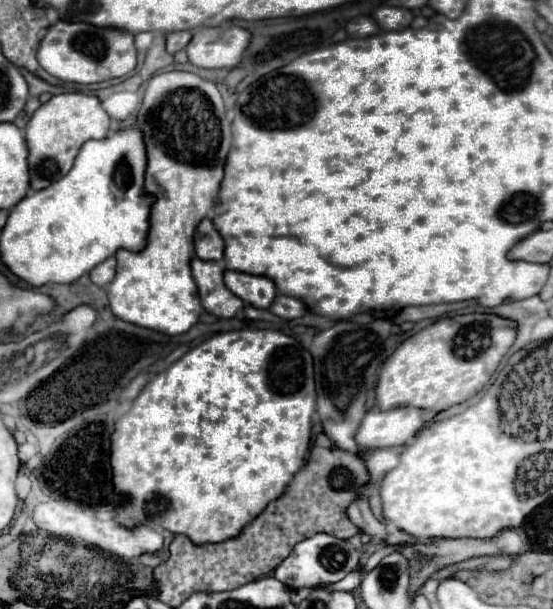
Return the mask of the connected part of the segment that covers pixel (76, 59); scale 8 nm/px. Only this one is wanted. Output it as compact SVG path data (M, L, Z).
M58 20L54 26L48 28L38 48L40 66L48 74L56 76L58 80L78 84L92 84L126 76L136 66L134 56L136 48L134 48L134 36L130 32L118 28L98 28L86 22L64 22L64 20Z

